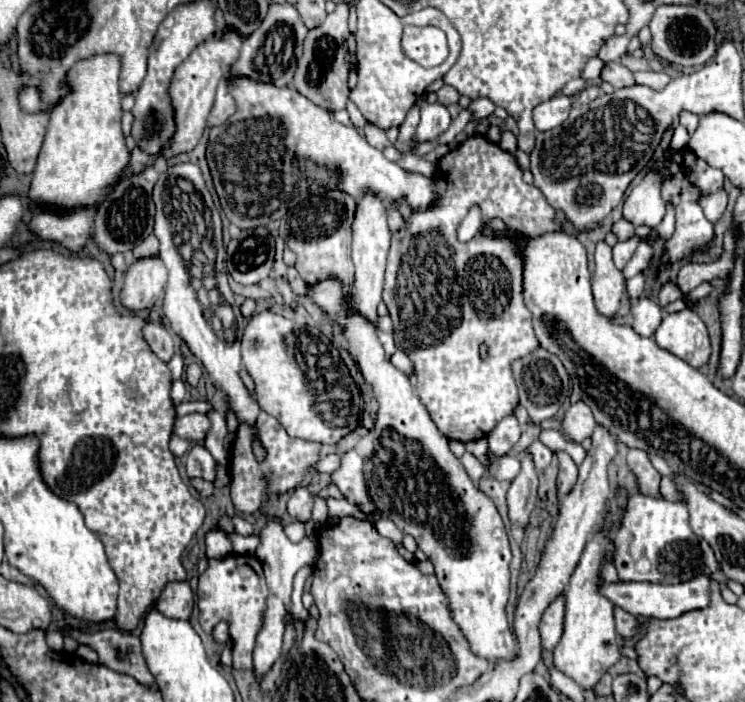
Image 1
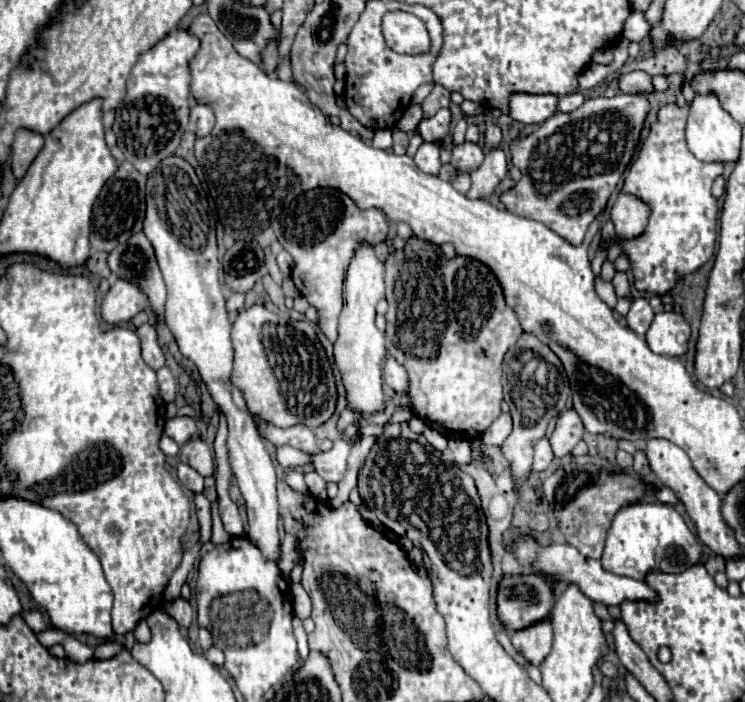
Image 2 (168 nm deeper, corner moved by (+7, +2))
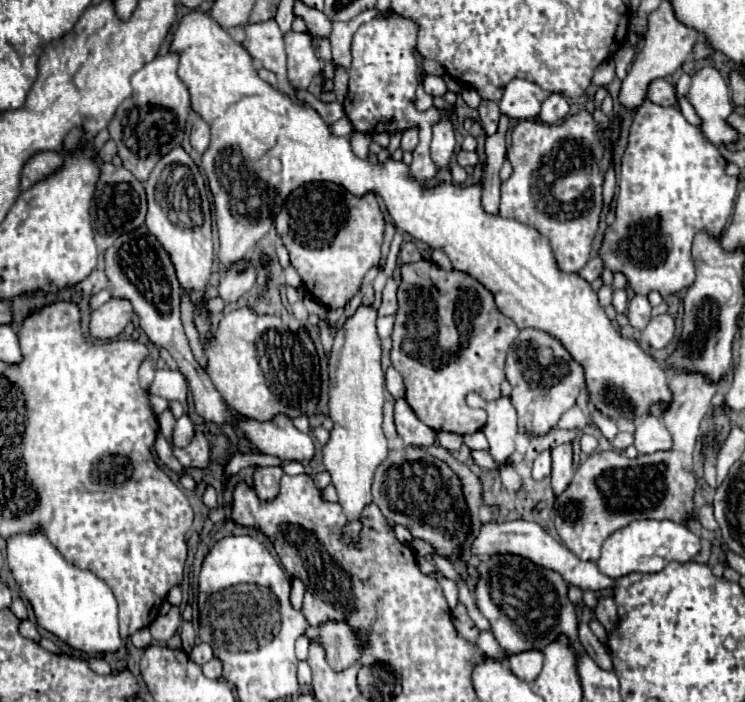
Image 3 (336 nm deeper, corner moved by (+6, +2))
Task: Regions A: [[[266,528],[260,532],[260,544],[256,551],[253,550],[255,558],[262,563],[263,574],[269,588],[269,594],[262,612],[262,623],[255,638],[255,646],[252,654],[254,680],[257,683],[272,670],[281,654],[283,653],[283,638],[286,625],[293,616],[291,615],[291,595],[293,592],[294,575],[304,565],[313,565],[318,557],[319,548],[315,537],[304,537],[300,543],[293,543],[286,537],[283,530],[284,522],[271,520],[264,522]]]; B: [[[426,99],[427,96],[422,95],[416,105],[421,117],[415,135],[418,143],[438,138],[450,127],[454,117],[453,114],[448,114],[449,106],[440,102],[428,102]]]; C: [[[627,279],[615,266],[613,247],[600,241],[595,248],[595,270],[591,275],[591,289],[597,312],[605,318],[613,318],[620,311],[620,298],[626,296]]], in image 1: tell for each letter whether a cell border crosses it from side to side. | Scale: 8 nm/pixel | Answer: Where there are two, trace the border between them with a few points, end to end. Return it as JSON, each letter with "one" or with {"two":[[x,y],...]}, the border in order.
{"A":"one","B":"one","C":"one"}

